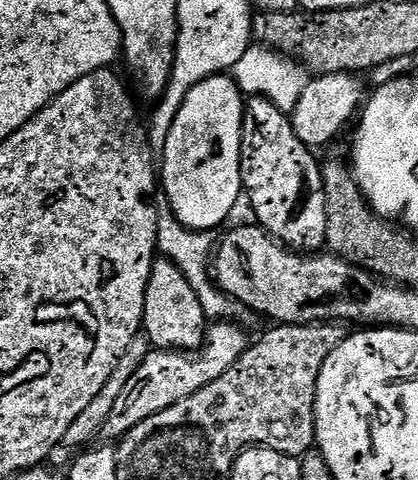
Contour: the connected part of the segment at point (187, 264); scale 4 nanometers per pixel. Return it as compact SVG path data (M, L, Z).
M171 213L161 214L158 221L158 233L156 234L156 245L159 254L163 258L170 260L182 274L190 286L205 316L212 321L235 321L240 325L248 325L251 319L254 319L253 312L242 304L236 302L235 299L228 298L215 284L210 274L210 256L214 251L213 232L210 231L191 231L188 227L183 227L176 220L176 216Z

